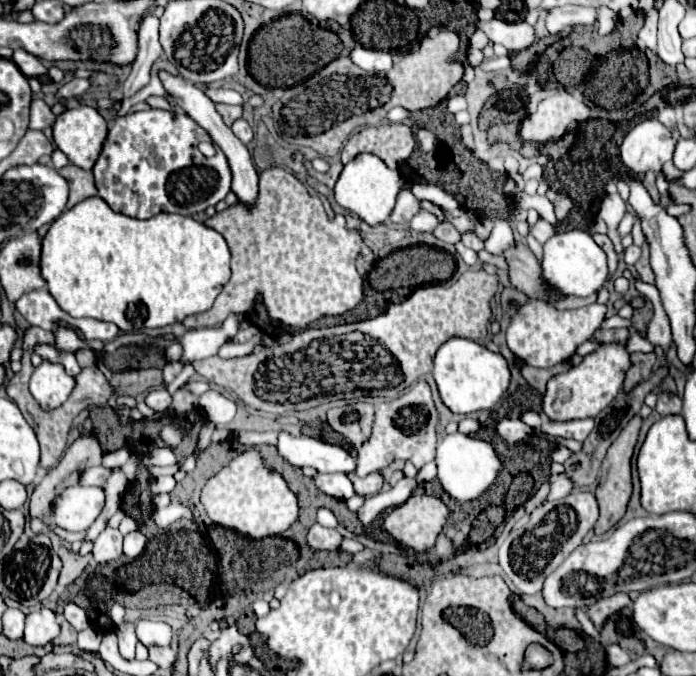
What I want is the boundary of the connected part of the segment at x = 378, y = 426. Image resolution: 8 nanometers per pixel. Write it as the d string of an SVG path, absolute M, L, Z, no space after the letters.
M419 381L409 389L409 393L379 403L375 407L375 423L371 437L361 445L357 453L357 471L355 475L365 477L373 471L383 471L393 461L411 461L415 467L423 467L425 463L435 459L435 445L437 445L437 425L439 413L431 399L431 389L427 381Z

